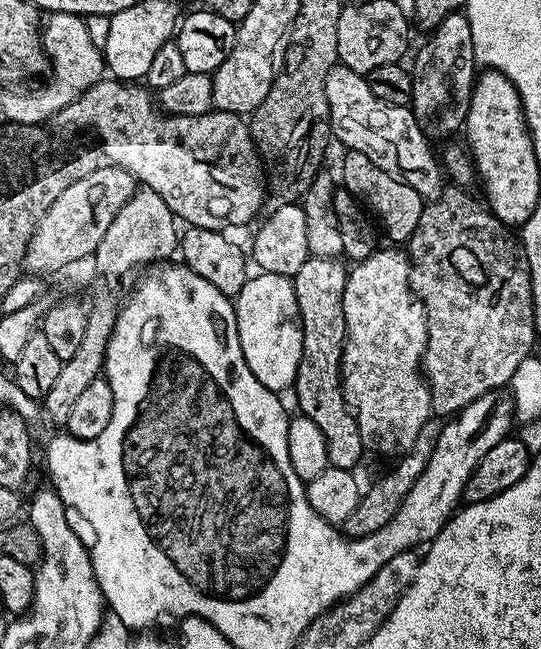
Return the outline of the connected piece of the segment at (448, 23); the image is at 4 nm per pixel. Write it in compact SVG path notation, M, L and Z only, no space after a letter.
M463 11L452 12L427 37L428 40L416 52L410 63L412 74L411 109L425 133L452 138L464 127L472 88L476 85L478 65L474 54L474 42L470 34L470 22Z

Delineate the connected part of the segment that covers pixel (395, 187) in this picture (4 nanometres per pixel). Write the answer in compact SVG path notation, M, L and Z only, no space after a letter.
M351 150L345 151L343 154L345 155L344 165L340 168L340 176L344 179L341 180L343 188L366 205L367 211L378 221L383 235L385 232L392 239L389 241L408 241L418 226L418 218L422 218L422 210L426 203L425 197L420 196L418 190L414 190L414 186L410 186L399 180L397 176L386 174L386 170L374 166L374 162L370 162L370 158L366 158L366 154Z

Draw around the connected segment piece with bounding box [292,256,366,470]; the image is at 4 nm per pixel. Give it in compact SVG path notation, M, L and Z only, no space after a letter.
M309 256L306 262L302 262L302 270L292 281L293 288L297 294L297 310L300 315L300 328L304 331L302 338L301 364L298 366L297 376L294 385L296 392L296 404L301 413L322 430L322 438L326 438L326 454L329 465L333 468L355 469L355 464L363 456L366 456L366 449L362 442L362 434L358 434L358 422L352 420L352 411L344 401L344 391L340 385L340 367L342 366L342 354L344 353L344 336L346 322L342 310L342 298L346 290L349 269L344 268L345 261L334 256Z

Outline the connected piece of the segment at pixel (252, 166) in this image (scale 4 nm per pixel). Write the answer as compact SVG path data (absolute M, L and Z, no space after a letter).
M102 78L94 86L90 86L90 90L86 90L78 98L74 98L74 102L70 102L70 106L63 108L57 116L54 117L54 124L60 128L65 128L68 132L88 132L92 131L94 135L100 139L100 148L104 151L104 156L109 165L121 168L129 172L133 178L137 180L143 187L152 188L154 194L158 194L158 198L162 198L162 202L166 202L166 206L170 206L173 216L177 221L183 222L185 225L194 228L209 228L215 232L224 232L232 230L228 228L240 228L243 224L248 224L256 216L256 211L263 206L266 201L266 177L262 167L262 161L255 142L252 140L252 134L247 123L244 124L239 115L234 112L217 112L210 110L201 116L169 116L163 111L158 110L157 105L147 96L149 93L132 92L128 96L129 85L123 80L115 78Z

